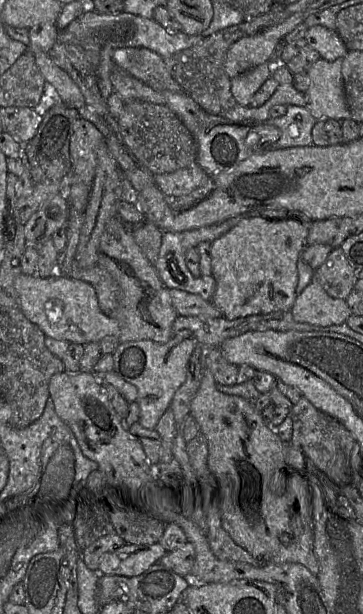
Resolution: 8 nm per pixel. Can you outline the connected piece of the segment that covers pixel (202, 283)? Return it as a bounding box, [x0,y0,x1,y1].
[155,212,258,300]

